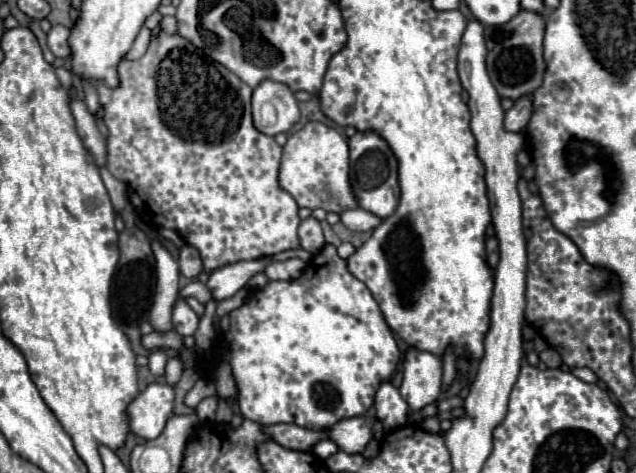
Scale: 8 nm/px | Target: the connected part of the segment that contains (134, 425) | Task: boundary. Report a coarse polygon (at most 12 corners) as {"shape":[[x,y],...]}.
{"shape":[[149,384],[127,408],[131,430],[161,436],[175,390]]}

